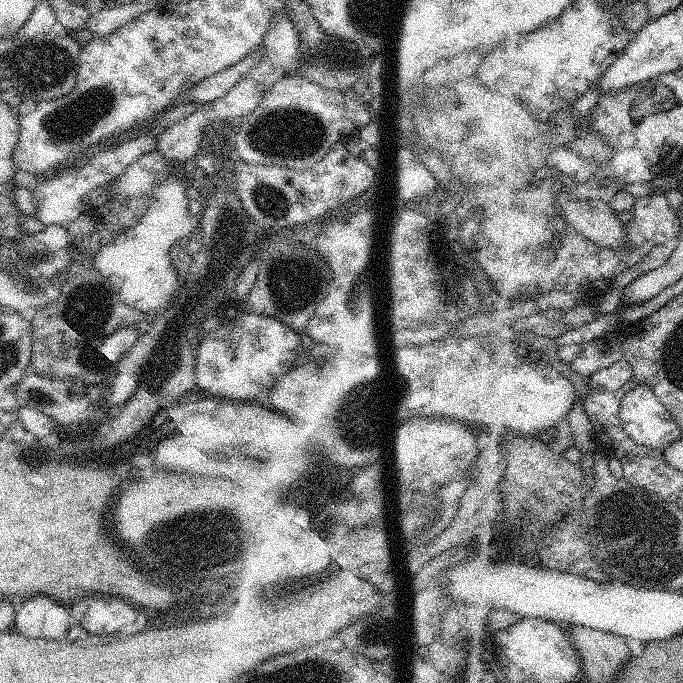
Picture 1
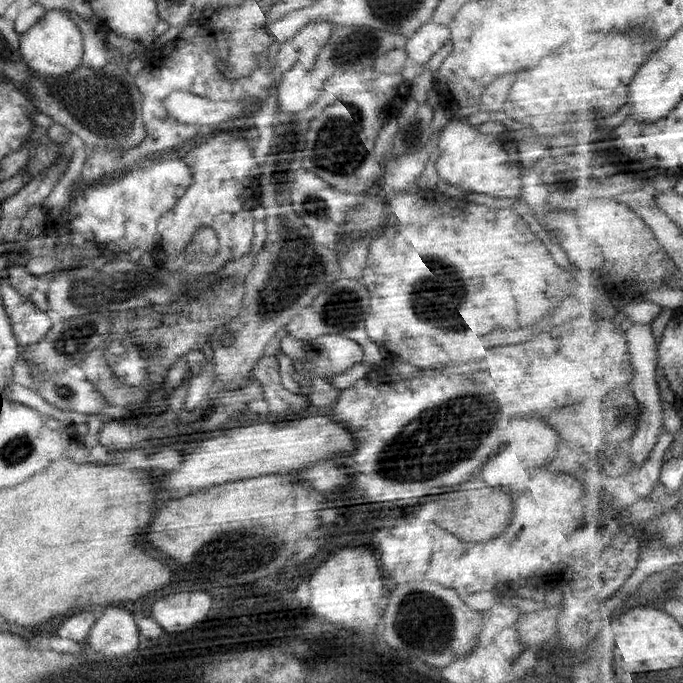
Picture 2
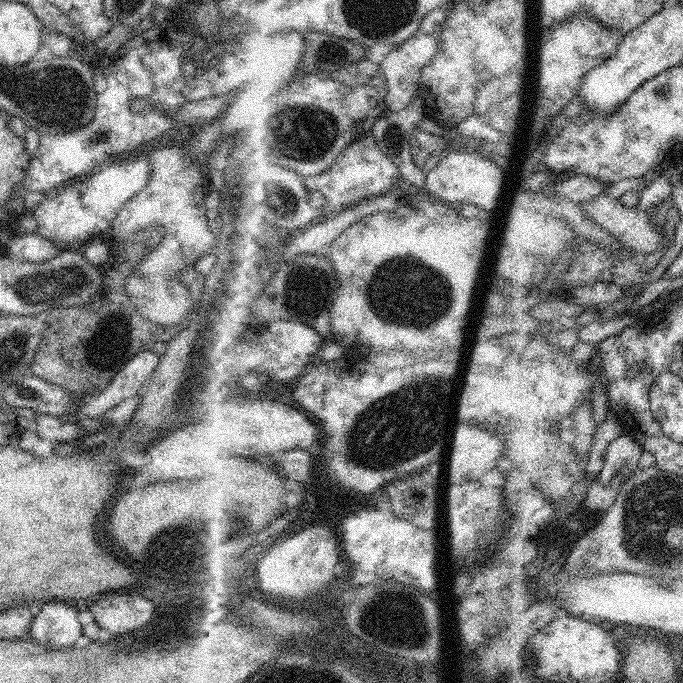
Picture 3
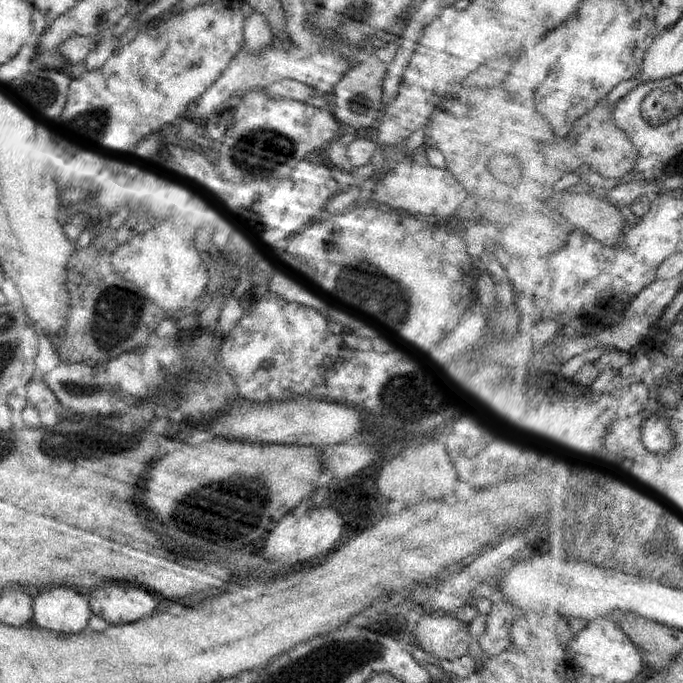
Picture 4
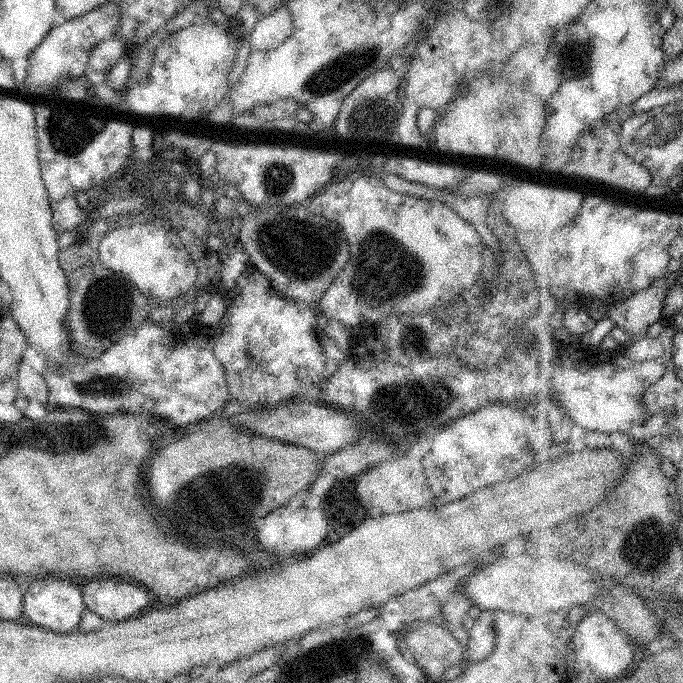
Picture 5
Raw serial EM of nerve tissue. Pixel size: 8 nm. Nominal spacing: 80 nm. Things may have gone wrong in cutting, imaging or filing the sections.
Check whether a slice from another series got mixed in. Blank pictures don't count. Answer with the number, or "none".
none

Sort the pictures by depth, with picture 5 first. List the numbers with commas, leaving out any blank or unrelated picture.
5, 4, 1, 3, 2

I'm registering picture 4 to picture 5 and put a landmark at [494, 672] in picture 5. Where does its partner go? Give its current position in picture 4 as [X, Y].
[504, 672]

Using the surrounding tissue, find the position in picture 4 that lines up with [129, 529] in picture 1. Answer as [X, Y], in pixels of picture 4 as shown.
[144, 515]

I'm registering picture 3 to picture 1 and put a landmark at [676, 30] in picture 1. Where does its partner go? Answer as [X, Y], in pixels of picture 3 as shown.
[681, 21]

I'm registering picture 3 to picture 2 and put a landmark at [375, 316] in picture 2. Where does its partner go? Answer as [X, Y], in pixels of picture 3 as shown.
[338, 305]

